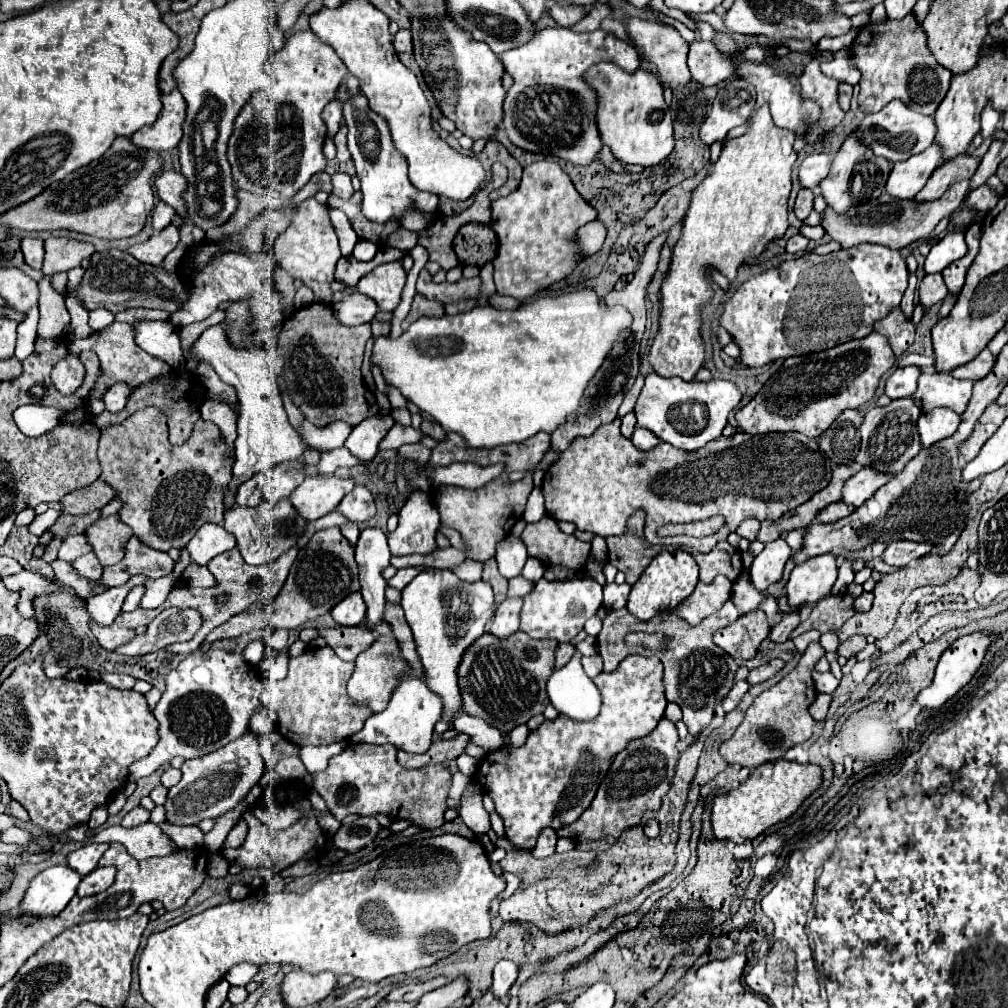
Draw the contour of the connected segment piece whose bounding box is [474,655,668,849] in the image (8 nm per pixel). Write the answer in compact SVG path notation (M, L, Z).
M630 655L612 673L600 673L594 677L594 683L600 691L602 700L602 707L596 719L584 723L576 723L574 719L564 715L558 715L552 721L546 719L538 729L530 731L522 747L512 747L508 733L504 733L504 745L498 751L490 751L486 755L486 759L482 761L482 769L474 779L476 783L482 785L484 793L492 797L498 815L504 819L508 841L512 841L520 849L534 849L542 829L546 827L560 829L564 825L570 825L588 809L588 805L592 803L598 791L600 777L606 771L606 761L610 765L612 757L616 757L622 749L626 749L630 741L652 733L658 721L664 717L664 709L668 701L664 695L662 671L664 667L658 657Z

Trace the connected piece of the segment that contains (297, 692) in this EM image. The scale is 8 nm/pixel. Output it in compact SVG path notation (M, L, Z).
M328 645L314 651L308 649L300 657L290 659L288 675L276 685L268 687L262 695L262 703L276 713L286 741L298 747L330 745L352 737L364 727L364 721L372 715L372 709L356 705L348 697L346 683L352 675L352 669L354 663L342 661Z

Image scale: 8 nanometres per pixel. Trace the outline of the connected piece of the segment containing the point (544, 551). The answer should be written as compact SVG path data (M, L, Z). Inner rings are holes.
M548 515L536 523L528 523L522 531L522 541L528 545L528 555L540 559L546 567L562 565L574 570L585 565L591 548L589 542L562 533Z

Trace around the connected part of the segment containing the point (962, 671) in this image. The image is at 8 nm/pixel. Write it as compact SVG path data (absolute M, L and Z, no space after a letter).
M974 631L970 635L958 637L940 657L938 667L936 667L936 675L930 687L926 687L924 691L920 691L918 695L918 705L926 707L926 709L938 709L942 707L952 695L956 695L976 673L976 669L982 665L982 659L990 647L990 643L994 641L994 633L992 631Z

